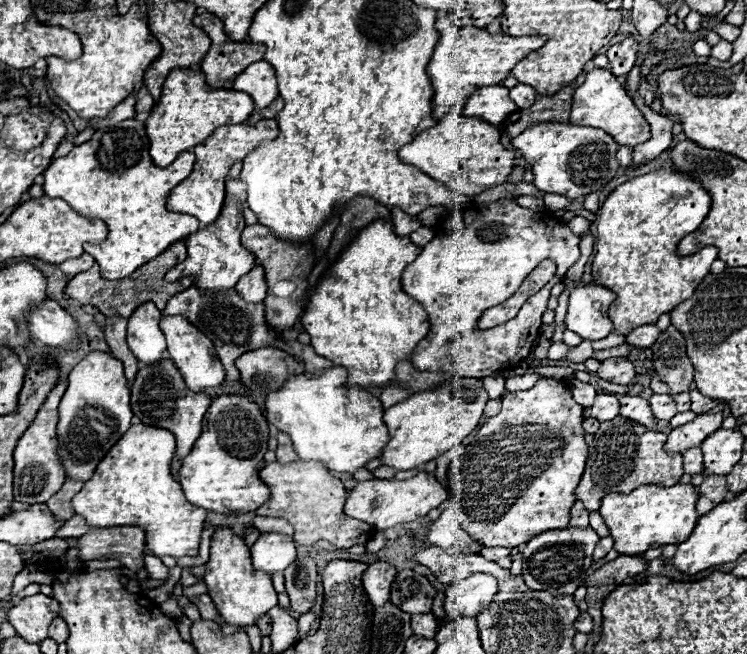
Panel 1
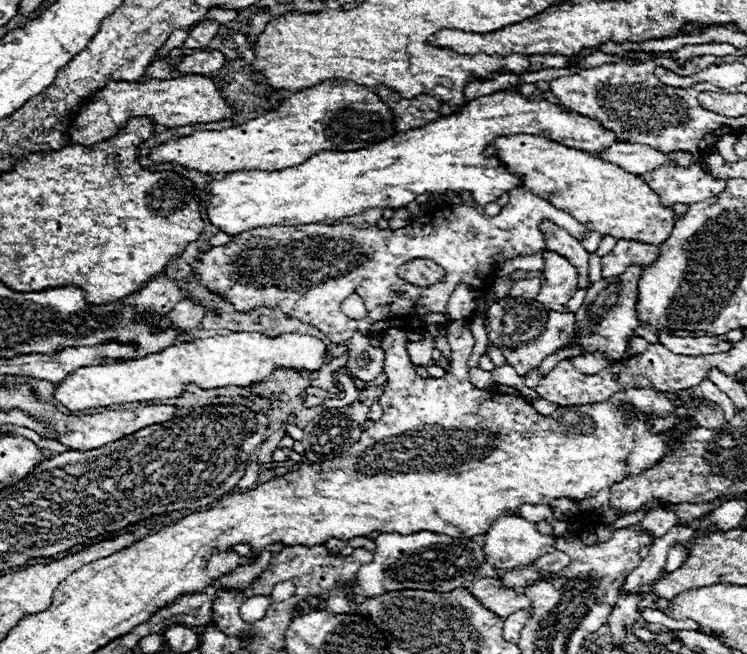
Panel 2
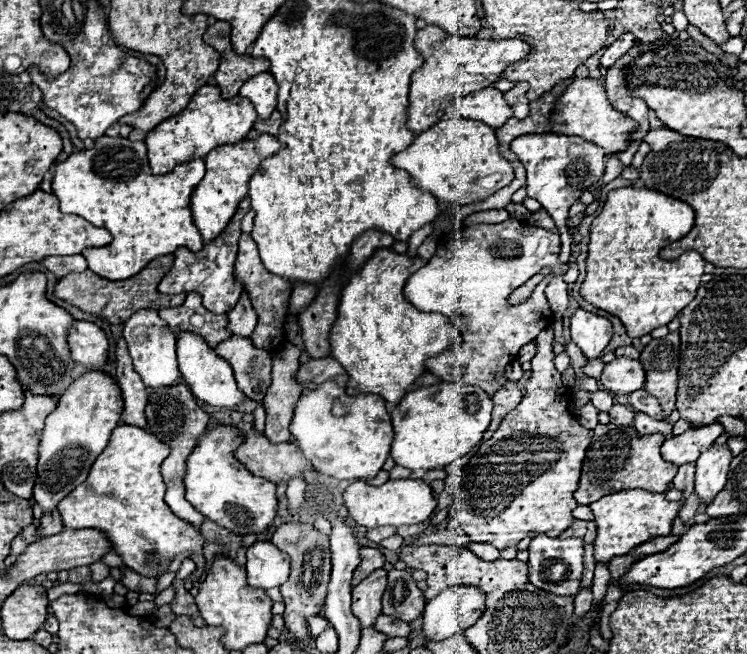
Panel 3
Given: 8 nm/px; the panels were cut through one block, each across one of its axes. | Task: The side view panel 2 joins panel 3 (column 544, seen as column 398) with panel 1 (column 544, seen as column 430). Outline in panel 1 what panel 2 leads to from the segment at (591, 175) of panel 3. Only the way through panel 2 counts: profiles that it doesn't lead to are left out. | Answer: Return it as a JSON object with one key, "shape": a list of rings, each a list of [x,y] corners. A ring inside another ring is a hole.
{"shape":[[[544,122],[530,126],[526,132],[512,138],[512,146],[522,152],[528,164],[532,164],[534,186],[546,194],[560,194],[566,198],[588,196],[608,184],[620,170],[616,160],[620,144],[602,128],[578,126],[572,122]]]}

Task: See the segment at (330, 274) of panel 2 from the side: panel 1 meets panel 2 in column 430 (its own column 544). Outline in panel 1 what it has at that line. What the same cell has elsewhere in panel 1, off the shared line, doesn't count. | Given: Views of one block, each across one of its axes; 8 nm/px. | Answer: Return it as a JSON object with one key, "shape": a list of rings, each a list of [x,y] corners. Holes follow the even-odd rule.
{"shape":[[[506,196],[490,204],[480,204],[478,216],[460,232],[454,232],[450,236],[436,236],[432,238],[418,258],[406,266],[402,274],[402,288],[406,294],[416,298],[430,318],[430,334],[418,342],[412,362],[422,372],[454,372],[458,376],[472,376],[472,378],[486,378],[492,374],[498,374],[500,370],[512,368],[518,362],[522,362],[528,354],[534,342],[540,336],[542,326],[542,314],[546,312],[546,302],[550,298],[550,290],[556,282],[560,282],[566,274],[566,270],[580,258],[580,236],[576,236],[566,222],[558,220],[558,230],[548,230],[556,224],[556,218],[546,212],[536,212],[518,206],[518,196]],[[552,260],[556,264],[556,276],[540,290],[536,292],[526,304],[520,308],[516,318],[508,320],[506,324],[498,324],[488,330],[476,330],[476,322],[482,316],[484,310],[490,306],[502,304],[506,298],[510,298],[518,286],[524,282],[524,278],[542,262]]]}

